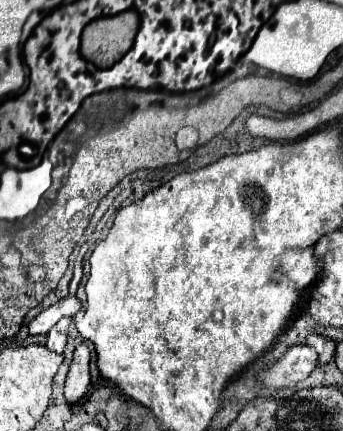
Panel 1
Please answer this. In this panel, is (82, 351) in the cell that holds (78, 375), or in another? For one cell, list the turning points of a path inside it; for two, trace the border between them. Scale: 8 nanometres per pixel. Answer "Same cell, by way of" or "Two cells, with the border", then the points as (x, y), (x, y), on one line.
Same cell, by way of (78, 367)

